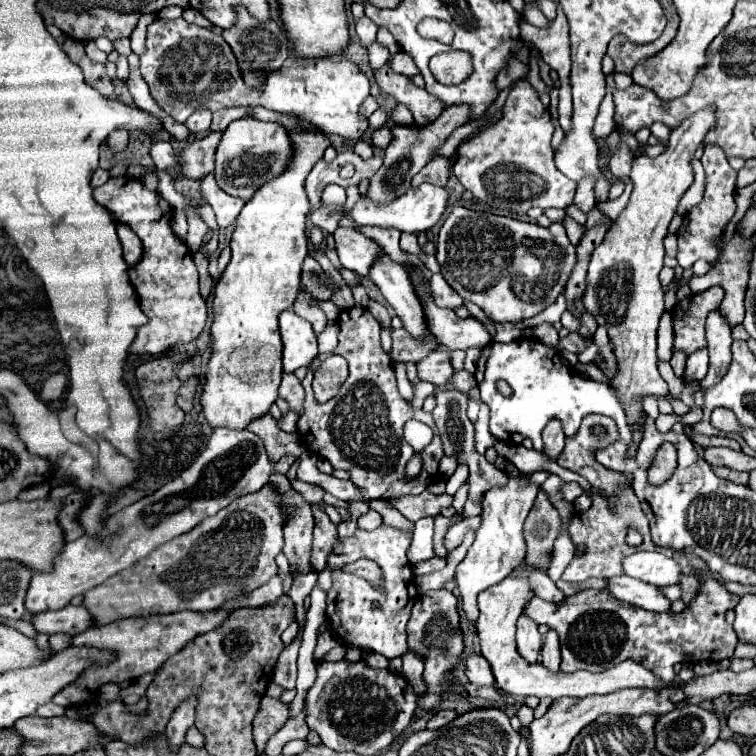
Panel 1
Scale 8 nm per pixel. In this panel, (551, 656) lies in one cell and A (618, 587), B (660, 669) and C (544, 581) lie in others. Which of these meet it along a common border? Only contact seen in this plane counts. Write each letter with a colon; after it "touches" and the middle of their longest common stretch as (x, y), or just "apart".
A: apart
B: touches (559, 645)
C: apart

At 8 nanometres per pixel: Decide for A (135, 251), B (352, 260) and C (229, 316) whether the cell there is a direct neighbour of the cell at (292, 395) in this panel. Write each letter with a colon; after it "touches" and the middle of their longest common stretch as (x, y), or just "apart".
A: apart
B: apart
C: touches (280, 384)

